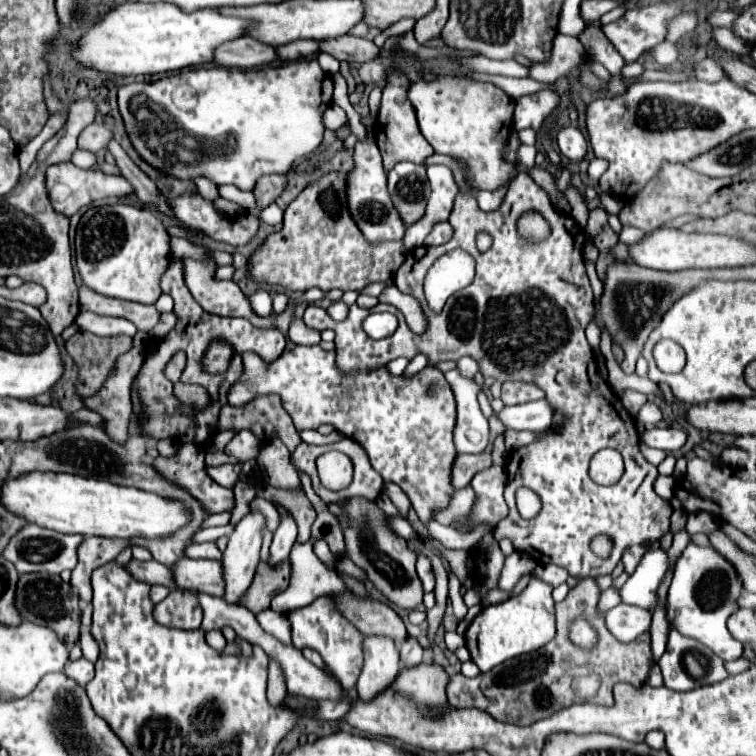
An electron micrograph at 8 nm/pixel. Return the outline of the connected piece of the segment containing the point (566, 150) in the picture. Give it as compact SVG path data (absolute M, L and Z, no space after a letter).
M565 127L557 135L559 151L571 161L581 161L587 155L587 139L577 127Z

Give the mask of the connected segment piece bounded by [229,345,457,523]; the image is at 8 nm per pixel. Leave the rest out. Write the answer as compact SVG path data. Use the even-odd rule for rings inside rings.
M297 345L267 367L257 355L245 353L245 375L231 387L229 405L237 407L257 395L279 393L297 431L317 429L323 423L335 425L337 431L363 445L379 475L397 483L411 499L419 519L427 523L433 519L433 509L447 507L453 495L449 471L457 455L453 447L457 409L449 383L439 369L429 367L413 379L405 379L389 375L385 367L371 373L341 373L333 361L335 353L323 351L319 345Z

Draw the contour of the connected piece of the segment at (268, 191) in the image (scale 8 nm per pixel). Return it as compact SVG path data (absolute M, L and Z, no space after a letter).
M267 175L265 179L259 179L259 181L257 181L257 187L253 189L259 205L265 207L265 205L273 203L275 197L281 195L285 183L287 183L285 175Z

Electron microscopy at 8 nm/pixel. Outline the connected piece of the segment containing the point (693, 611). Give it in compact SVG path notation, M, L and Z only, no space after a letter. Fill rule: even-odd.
M689 543L679 557L673 573L673 581L667 597L667 621L685 637L707 645L723 661L733 661L743 655L743 643L729 635L727 619L735 609L735 601L741 595L741 581L731 563L725 561L713 547L701 547Z

